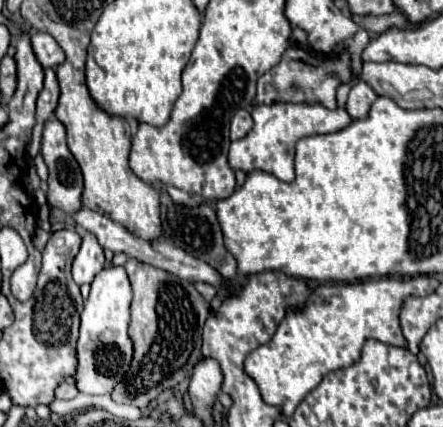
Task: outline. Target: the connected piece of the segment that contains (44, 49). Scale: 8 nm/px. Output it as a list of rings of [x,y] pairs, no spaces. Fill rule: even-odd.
[[[33,32],[31,36],[31,44],[35,50],[37,60],[41,62],[43,68],[51,68],[51,66],[59,66],[65,60],[65,54],[61,50],[61,46],[55,42],[55,38],[47,32]]]

